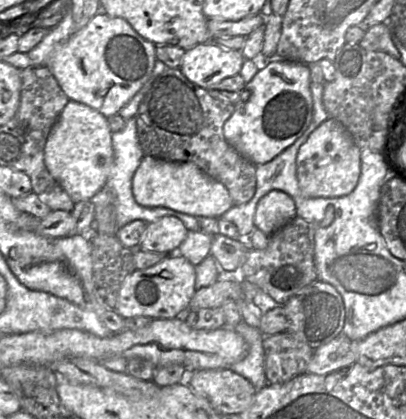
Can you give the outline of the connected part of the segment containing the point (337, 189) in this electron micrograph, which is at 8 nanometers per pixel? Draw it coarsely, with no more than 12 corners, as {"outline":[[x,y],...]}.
{"outline":[[337,120],[300,147],[297,179],[307,198],[351,193],[361,148]]}

